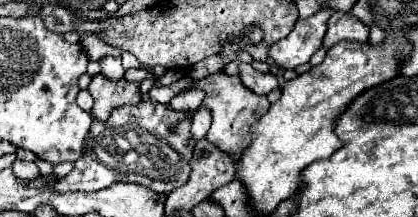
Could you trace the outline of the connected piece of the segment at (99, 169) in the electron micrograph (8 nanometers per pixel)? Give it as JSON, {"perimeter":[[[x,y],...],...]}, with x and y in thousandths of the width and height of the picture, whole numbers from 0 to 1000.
{"perimeter":[[[337,465],[333,484],[313,493],[285,493],[266,521],[266,539],[251,567],[222,558],[203,659],[218,659],[218,696],[206,691],[184,742],[179,742],[179,779],[132,834],[127,871],[141,889],[156,880],[232,880],[232,871],[251,871],[280,834],[299,834],[299,843],[333,843],[371,889],[390,889],[404,899],[414,871],[433,862],[447,816],[452,816],[452,733],[462,714],[462,641],[452,613],[457,558],[447,548],[447,512],[409,512],[404,484],[385,484],[371,465]]]}

